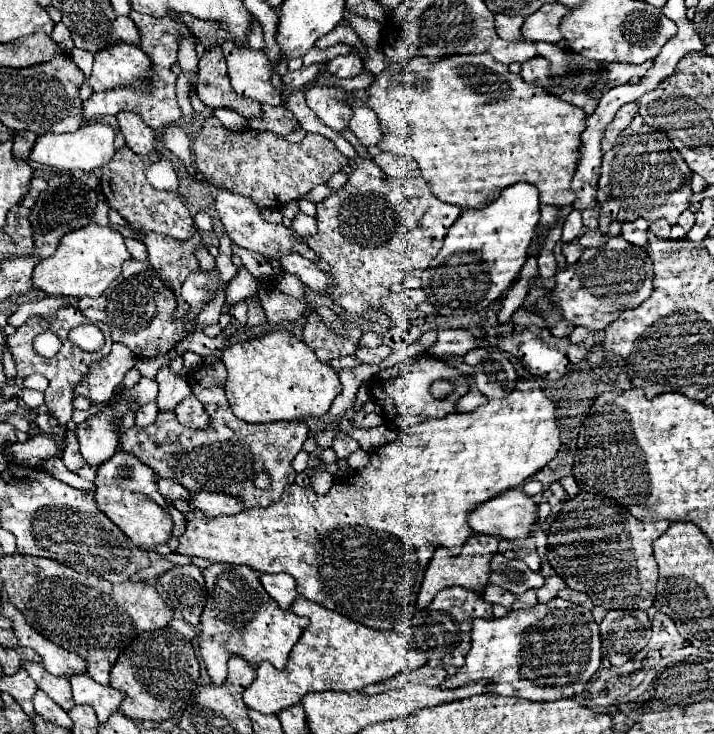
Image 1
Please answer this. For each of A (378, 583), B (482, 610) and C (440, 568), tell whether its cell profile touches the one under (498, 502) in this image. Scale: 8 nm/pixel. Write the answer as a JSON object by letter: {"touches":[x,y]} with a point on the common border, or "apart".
{"A":{"touches":[485,501]},"B":"apart","C":{"touches":[487,534]}}

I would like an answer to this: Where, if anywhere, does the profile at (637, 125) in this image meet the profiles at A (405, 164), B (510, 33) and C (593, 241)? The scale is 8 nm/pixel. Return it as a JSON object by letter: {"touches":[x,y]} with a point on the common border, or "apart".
{"A":"apart","B":"apart","C":{"touches":[602,232]}}

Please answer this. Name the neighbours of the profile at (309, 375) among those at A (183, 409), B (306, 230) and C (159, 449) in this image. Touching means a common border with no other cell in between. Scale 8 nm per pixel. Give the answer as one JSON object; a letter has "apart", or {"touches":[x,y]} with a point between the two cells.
{"A":"apart","B":"apart","C":{"touches":[243,419]}}

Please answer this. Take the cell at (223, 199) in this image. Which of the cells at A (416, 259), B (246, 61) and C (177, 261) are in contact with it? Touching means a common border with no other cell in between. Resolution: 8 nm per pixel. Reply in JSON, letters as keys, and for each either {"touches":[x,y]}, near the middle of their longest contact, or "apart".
{"A":{"touches":[311,249]},"B":"apart","C":"apart"}

